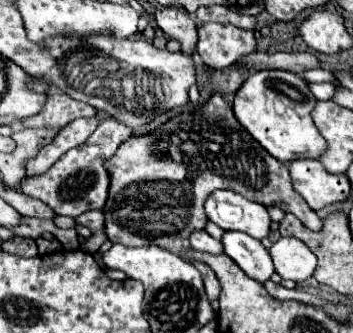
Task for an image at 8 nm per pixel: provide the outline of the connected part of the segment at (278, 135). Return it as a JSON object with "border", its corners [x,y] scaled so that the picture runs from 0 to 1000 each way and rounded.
{"border":[[[734,210],[711,222],[677,264],[660,300],[660,330],[688,384],[790,486],[841,474],[904,474],[926,450],[921,414],[887,372],[881,336],[898,294],[881,282],[870,246],[813,210]]]}

